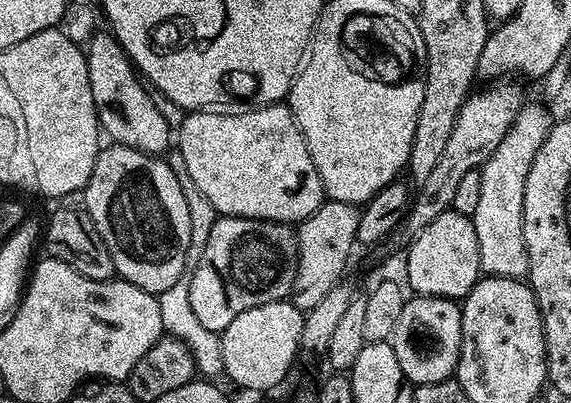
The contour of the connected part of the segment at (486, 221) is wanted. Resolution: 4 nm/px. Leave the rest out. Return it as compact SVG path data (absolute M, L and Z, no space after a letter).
M524 104L522 111L513 119L505 139L497 143L497 151L478 170L481 175L481 196L477 211L470 217L477 235L479 267L489 277L528 276L529 255L523 234L523 208L525 207L525 179L529 179L529 167L541 151L541 143L549 135L553 118L544 105Z

